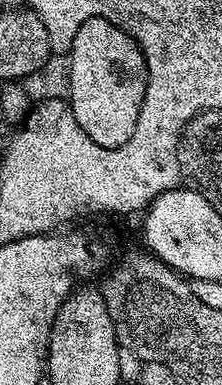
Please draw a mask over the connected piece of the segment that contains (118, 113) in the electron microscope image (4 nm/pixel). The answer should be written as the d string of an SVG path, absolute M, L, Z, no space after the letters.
M91 17L74 35L68 69L67 96L72 97L70 116L77 130L98 147L122 147L138 127L138 111L146 95L148 65L139 41L112 21Z

